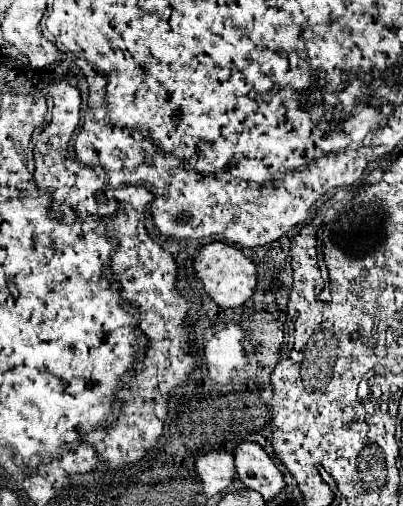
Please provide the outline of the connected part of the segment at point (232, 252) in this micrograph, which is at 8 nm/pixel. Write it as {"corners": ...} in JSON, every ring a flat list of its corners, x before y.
{"corners":[[209,242,209,244,201,246,197,256,193,258,193,268,195,268,195,276,203,284,205,292,223,310,237,308,245,300,249,300,255,290,255,284,257,284,255,264,241,250,237,250,235,246,223,244,223,242]]}

